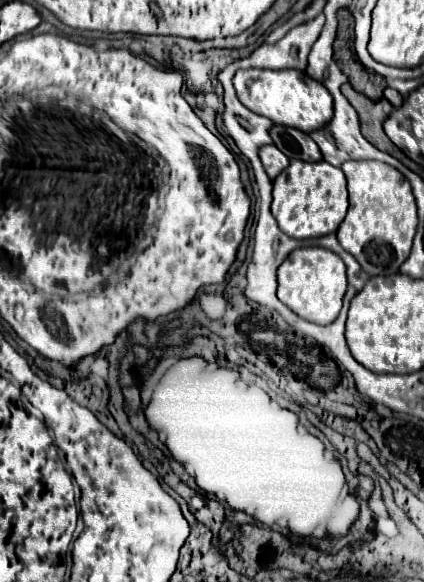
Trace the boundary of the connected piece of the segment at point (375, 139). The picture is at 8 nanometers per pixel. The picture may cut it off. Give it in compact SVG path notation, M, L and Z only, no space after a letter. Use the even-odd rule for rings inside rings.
M346 83L342 87L342 93L346 95L346 99L352 103L352 107L358 111L360 115L360 127L362 127L362 133L364 137L378 149L390 153L390 149L394 149L394 143L386 137L384 129L382 129L382 121L388 117L392 105L386 101L386 103L374 103L370 101L366 95L354 91L350 87L350 83Z

